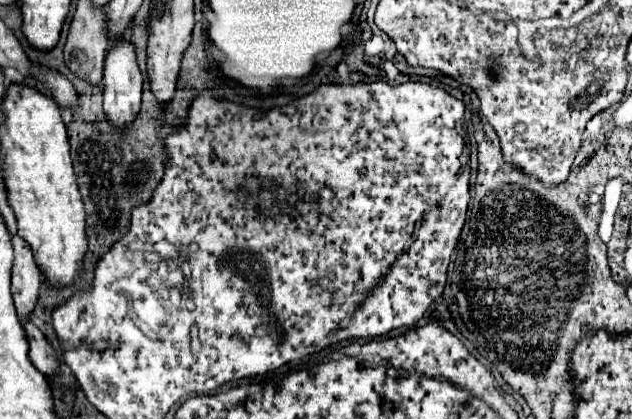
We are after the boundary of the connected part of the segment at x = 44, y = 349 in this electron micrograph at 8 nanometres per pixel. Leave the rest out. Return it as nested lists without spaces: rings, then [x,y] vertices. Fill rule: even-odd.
[[[29,321],[23,325],[23,331],[25,331],[25,337],[29,341],[29,359],[31,359],[31,363],[47,377],[55,375],[57,367],[59,367],[59,361],[57,361],[57,355],[55,355],[53,347],[47,343],[45,335]]]

